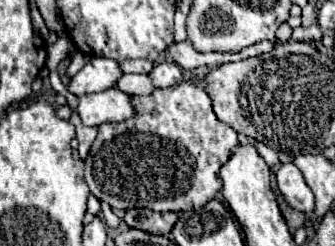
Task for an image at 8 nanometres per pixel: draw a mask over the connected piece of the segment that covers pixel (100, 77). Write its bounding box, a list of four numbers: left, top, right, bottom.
[66,57,122,97]

